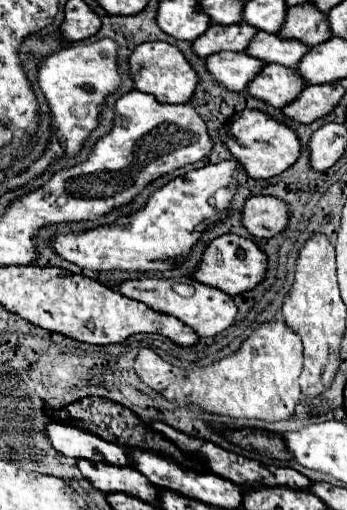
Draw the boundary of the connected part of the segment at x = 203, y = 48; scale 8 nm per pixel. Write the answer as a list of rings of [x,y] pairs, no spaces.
[[[247,23],[209,25],[209,29],[193,41],[193,53],[205,59],[219,51],[245,51],[245,43],[249,43],[255,33]]]

